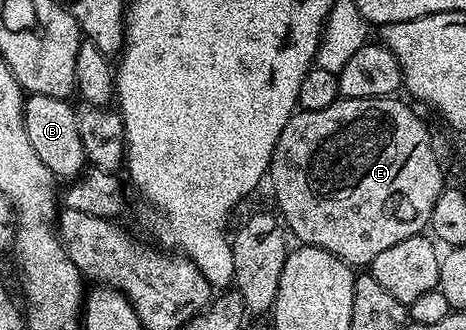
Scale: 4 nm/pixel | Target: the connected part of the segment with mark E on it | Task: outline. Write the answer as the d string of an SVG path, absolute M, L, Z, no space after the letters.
M340 97L330 107L322 107L322 111L293 113L286 127L282 127L267 176L270 181L272 177L275 208L286 229L288 224L287 232L292 232L300 245L313 245L332 253L350 267L368 267L386 247L394 247L402 239L419 237L429 228L434 203L446 188L444 169L436 158L427 123L398 98Z

